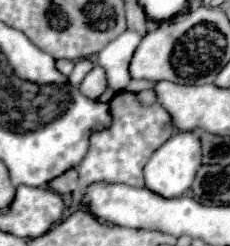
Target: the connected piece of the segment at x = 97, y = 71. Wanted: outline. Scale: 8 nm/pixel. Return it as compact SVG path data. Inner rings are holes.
M94 66L88 76L82 80L80 84L80 92L90 98L90 100L96 100L104 90L106 90L106 76L104 76L104 70L100 66Z

